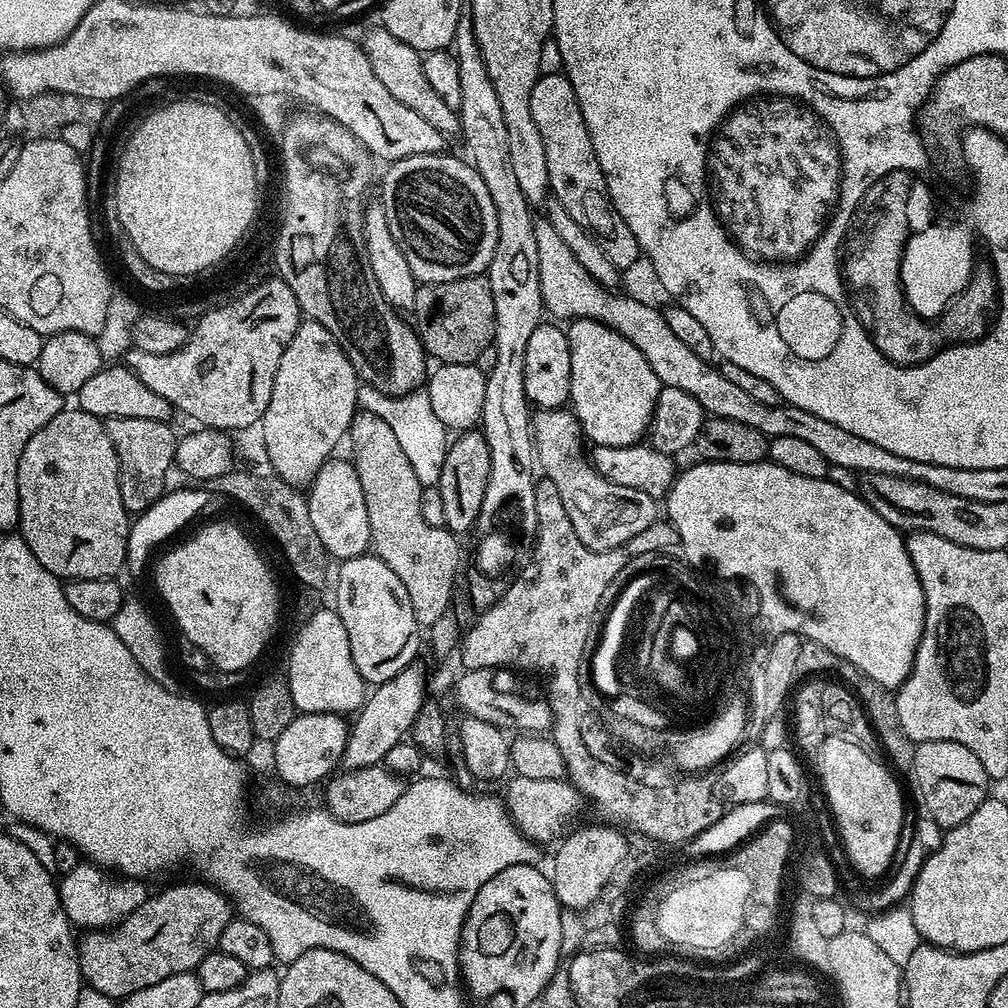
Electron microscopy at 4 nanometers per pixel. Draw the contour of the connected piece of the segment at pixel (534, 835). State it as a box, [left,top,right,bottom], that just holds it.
[502,774,582,846]

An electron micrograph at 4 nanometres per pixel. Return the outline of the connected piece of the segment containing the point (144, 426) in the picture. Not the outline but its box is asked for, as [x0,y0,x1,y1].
[104,418,177,514]

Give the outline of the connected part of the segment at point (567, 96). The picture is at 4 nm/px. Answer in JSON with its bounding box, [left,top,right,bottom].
[530,71,642,270]

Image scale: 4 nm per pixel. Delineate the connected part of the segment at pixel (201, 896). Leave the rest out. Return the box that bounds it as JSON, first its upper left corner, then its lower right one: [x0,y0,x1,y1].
[78,883,234,1002]

